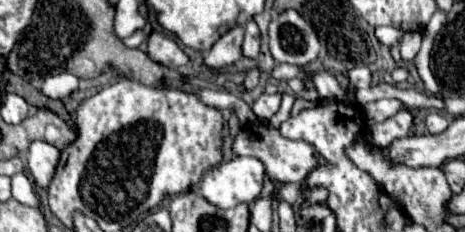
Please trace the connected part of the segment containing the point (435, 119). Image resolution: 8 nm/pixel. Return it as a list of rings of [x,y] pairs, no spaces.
[[[439,112],[427,114],[425,124],[427,124],[427,130],[429,130],[431,134],[439,134],[439,132],[443,132],[443,130],[447,128],[447,126],[441,126],[441,114],[439,114]]]

